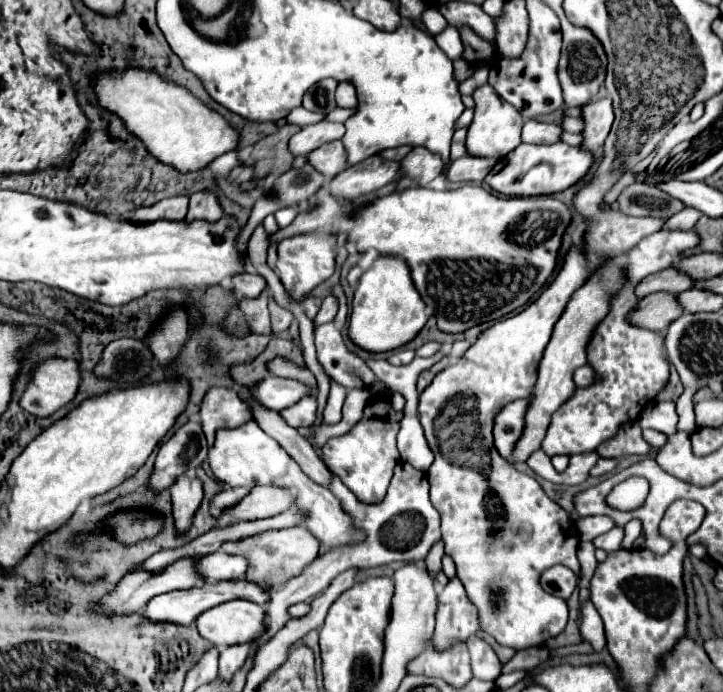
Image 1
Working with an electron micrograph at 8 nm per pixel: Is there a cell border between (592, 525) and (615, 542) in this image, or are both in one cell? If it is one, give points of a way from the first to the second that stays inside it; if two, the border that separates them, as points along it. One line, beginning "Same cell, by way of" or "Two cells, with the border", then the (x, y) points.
Two cells, with the border (593, 541), (594, 538), (598, 538), (598, 536), (602, 536), (602, 534), (610, 532), (610, 530), (612, 530), (612, 528), (615, 528), (617, 525)

